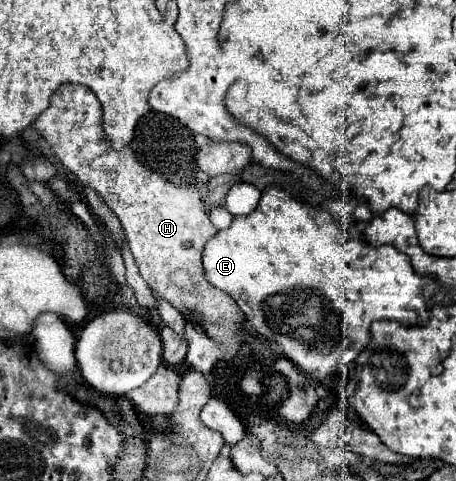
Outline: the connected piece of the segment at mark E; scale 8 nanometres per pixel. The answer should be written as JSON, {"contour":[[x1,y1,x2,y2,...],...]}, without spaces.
{"contour":[[269,187,267,191,263,191,263,195,259,199,259,205,257,205,257,209,253,213,241,215,241,217,233,217,233,223,227,229,219,231,207,243,207,247,203,251,203,269,205,269,205,279,215,289,225,291,227,295,231,295,237,301,239,309,245,313,247,321,255,327,255,331,259,335,267,337,269,341,277,343,281,347,281,353,297,365,297,369,299,369,299,373,303,377,311,377,313,383,323,381,337,367,341,367,345,363,351,363,361,353,361,349,365,349,365,345,369,345,369,331,371,331,371,323,373,321,377,321,377,319,395,319,401,325,409,325,409,327,413,327,413,325,427,325,427,321,429,321,429,309,427,309,423,293,421,293,421,279,415,273,415,269,409,265,409,257,405,257,405,253,397,251,393,245,381,245,381,247,367,245,361,239,359,233,343,231,341,225,339,225,339,219,335,219,327,211,317,211,315,207,303,205,297,199,293,199,287,191,279,189,279,187]]}

